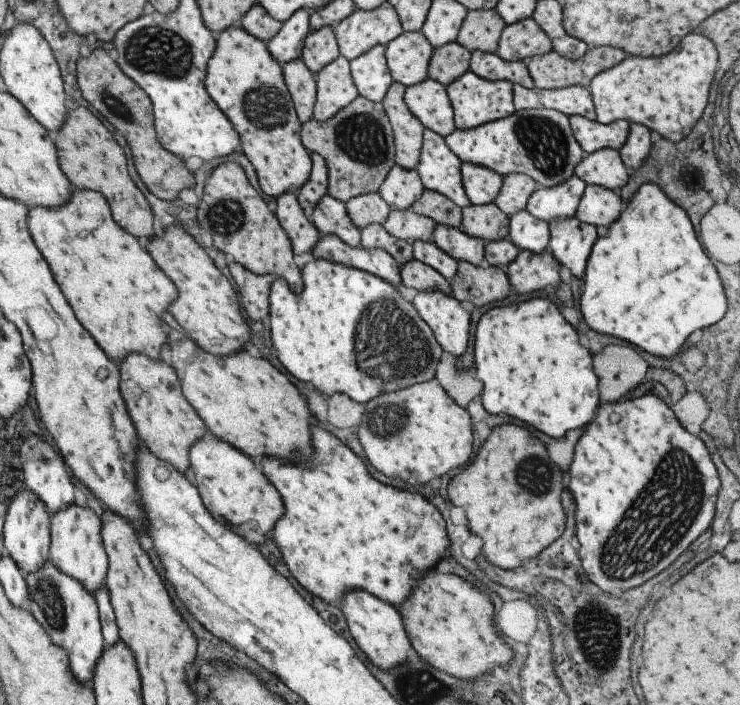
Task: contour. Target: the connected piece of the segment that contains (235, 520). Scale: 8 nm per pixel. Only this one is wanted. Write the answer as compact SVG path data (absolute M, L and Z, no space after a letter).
M203 437L196 441L189 459L196 488L200 488L198 492L208 512L212 512L216 520L224 520L224 524L228 524L232 530L244 530L240 532L240 536L244 536L246 540L262 544L268 537L268 532L274 530L274 524L280 520L280 516L284 516L284 504L278 490L262 474L260 466L217 438Z

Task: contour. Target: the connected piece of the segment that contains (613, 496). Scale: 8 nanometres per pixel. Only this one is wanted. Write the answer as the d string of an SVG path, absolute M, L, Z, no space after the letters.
M650 393L637 398L629 398L621 401L606 402L598 408L596 420L586 426L586 432L582 438L576 442L576 450L573 454L574 462L568 474L570 474L570 484L566 484L573 492L575 498L575 521L576 521L576 541L579 557L582 566L588 574L588 578L600 586L606 592L616 592L616 590L630 590L634 586L640 586L660 574L664 568L668 568L704 530L710 528L710 522L715 517L715 506L717 503L721 478L716 467L710 460L710 451L706 448L704 441L690 432L686 432L680 421L676 418L668 401L660 399Z

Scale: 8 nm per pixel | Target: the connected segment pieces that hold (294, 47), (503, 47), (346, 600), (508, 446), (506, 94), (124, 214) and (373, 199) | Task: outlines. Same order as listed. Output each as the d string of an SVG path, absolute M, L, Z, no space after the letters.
M300 9L281 23L278 34L267 43L270 54L282 65L301 58L306 35L311 30L310 11Z
M530 17L504 27L495 53L505 61L526 61L528 57L543 55L552 49L550 37Z
M350 591L341 599L340 608L346 616L348 630L356 640L358 648L366 654L366 658L380 670L394 670L400 664L406 664L408 654L413 646L405 631L402 615L390 603L380 600L366 591Z
M516 424L496 426L476 458L447 486L448 498L466 510L470 530L484 540L482 555L508 570L537 557L562 536L566 515L560 492L564 489L562 472L548 458L546 446Z
M468 69L453 83L446 86L447 95L453 106L456 129L471 129L510 116L515 111L513 83L509 80L489 81Z
M78 106L76 110L67 110L67 120L53 134L59 163L68 180L76 188L100 192L112 206L112 216L120 228L132 232L136 238L151 241L154 233L154 213L148 199L136 187L128 173L128 160L120 144L102 122L90 110Z
M379 191L351 198L345 207L348 216L359 229L372 223L383 225L391 211L390 205L380 196Z

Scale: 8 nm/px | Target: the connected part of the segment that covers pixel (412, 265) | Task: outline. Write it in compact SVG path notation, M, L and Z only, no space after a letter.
M414 258L400 267L401 283L412 290L439 290L451 294L451 284L437 270Z

